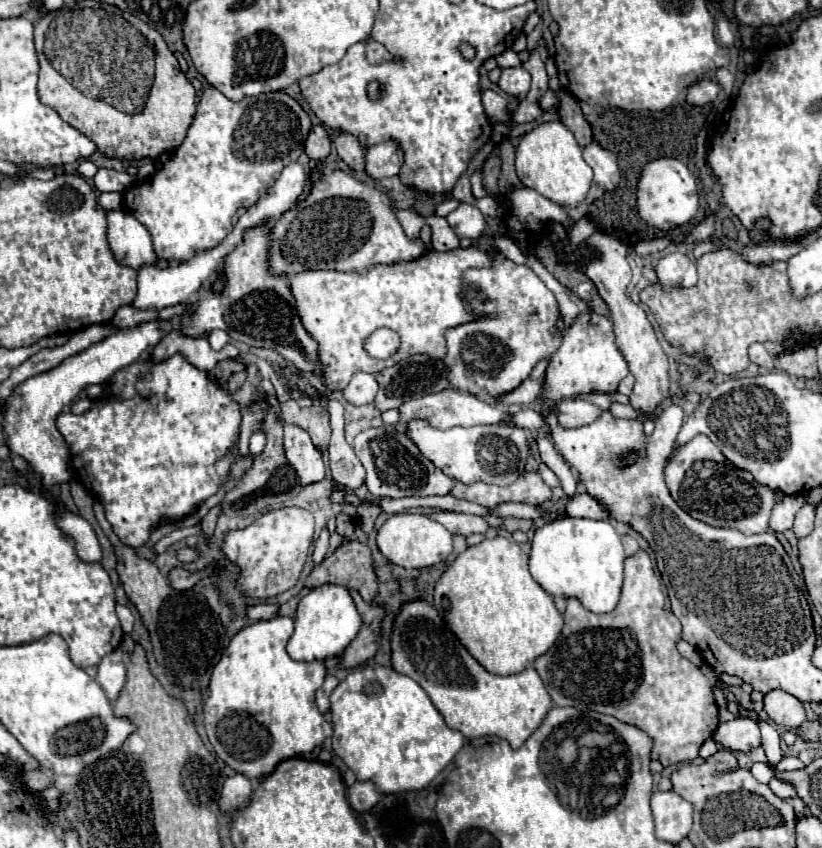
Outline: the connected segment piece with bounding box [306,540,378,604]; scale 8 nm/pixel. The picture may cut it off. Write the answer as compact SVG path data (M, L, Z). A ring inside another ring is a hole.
M356 540L340 544L334 554L316 564L312 574L306 578L308 588L316 588L326 582L354 588L360 592L364 602L370 604L378 594L378 576L374 572L370 548Z

